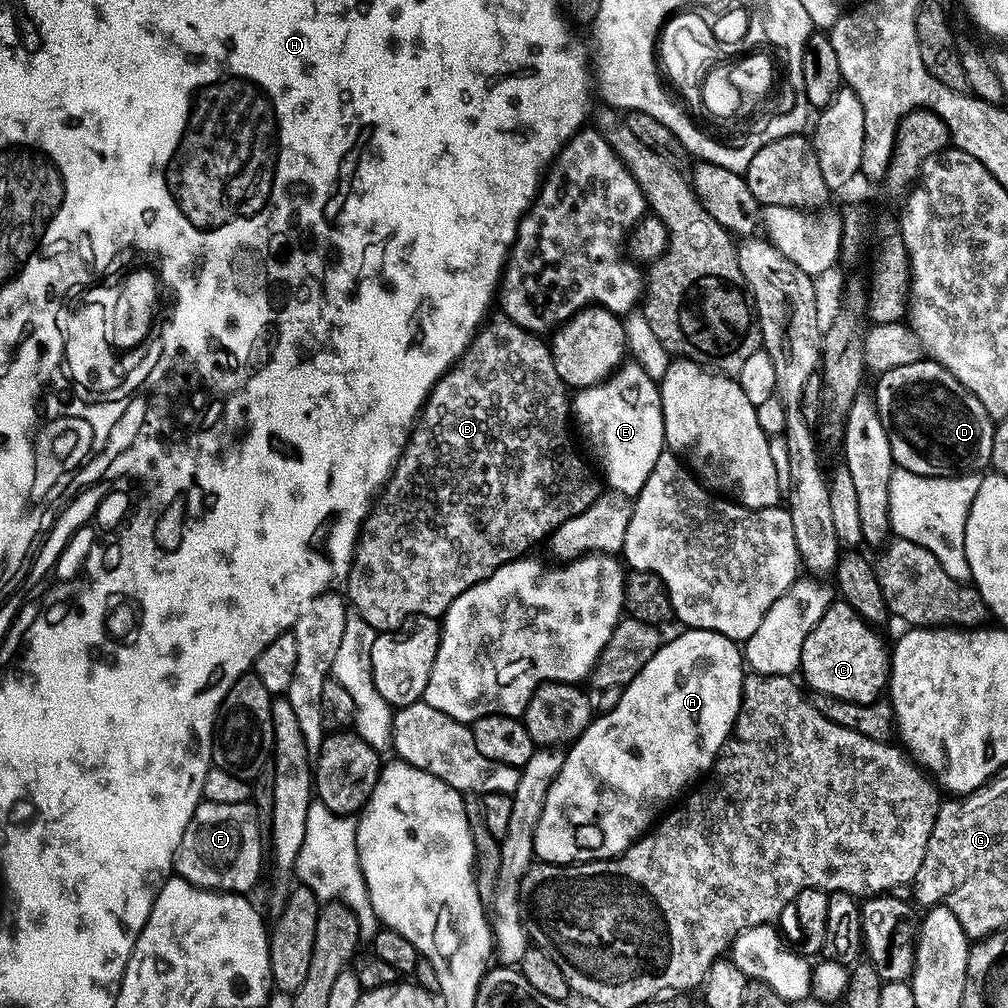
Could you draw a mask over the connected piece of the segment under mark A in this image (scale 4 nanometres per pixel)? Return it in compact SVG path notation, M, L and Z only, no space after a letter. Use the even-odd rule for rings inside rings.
M685 627L680 631L684 632L678 633L673 640L665 639L653 657L638 670L637 676L623 687L618 704L609 712L593 718L586 726L584 733L577 740L573 740L570 747L564 752L562 770L558 770L558 778L554 778L546 794L546 802L542 806L542 814L534 830L534 856L537 861L545 864L585 864L591 860L610 860L620 856L640 839L645 830L651 829L657 823L661 813L673 803L671 800L687 784L694 783L695 785L716 763L720 749L724 747L724 743L732 734L732 728L736 725L736 715L740 709L740 695L746 675L746 668L742 663L742 648L737 641L726 638L714 630Z

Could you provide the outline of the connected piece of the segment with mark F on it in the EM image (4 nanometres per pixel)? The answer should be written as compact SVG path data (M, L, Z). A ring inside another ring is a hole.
M204 800L194 810L190 822L186 826L186 834L182 834L182 842L176 851L175 875L181 876L195 888L207 888L209 892L251 893L256 879L260 876L260 859L266 856L266 848L260 845L260 824L256 809L251 803L227 804Z

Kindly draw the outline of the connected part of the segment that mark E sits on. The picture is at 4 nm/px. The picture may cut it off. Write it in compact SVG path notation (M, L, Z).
M625 362L601 384L579 389L571 397L570 412L574 417L575 427L576 424L580 427L580 432L584 435L593 458L596 459L595 467L603 483L611 491L635 498L642 490L642 486L646 486L646 478L650 478L650 470L654 470L654 462L658 462L658 458L666 451L659 383L652 380L650 374L646 374L646 370L642 370L640 364Z

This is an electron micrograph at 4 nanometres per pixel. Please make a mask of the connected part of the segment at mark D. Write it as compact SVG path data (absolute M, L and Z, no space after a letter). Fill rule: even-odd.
M921 358L879 373L876 409L890 438L892 463L919 476L962 476L992 463L996 429L986 406L937 360Z

